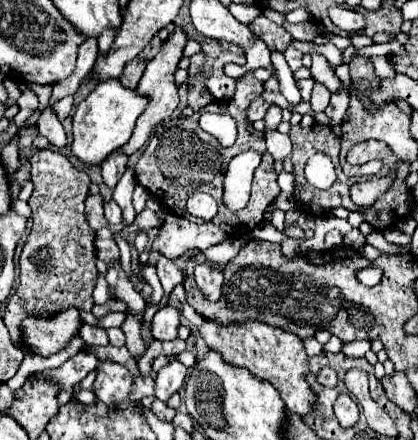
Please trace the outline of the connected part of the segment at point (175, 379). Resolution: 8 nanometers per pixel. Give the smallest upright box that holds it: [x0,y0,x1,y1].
[155,360,187,402]

